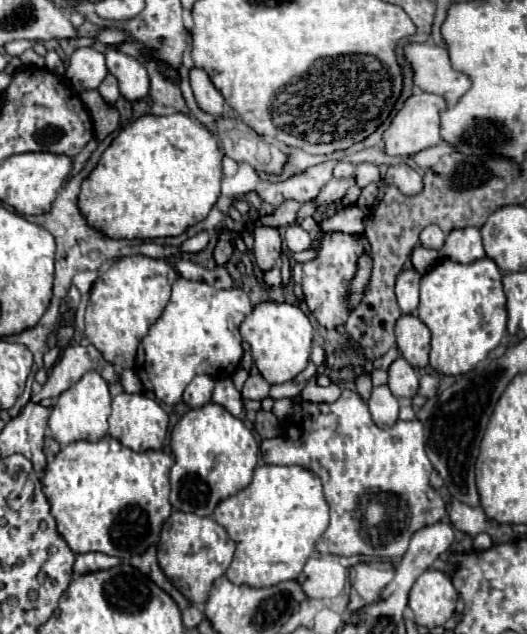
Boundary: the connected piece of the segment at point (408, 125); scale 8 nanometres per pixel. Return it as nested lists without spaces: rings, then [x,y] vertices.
[[[415,91],[403,107],[395,113],[389,129],[383,133],[385,141],[385,153],[387,155],[399,155],[399,157],[409,157],[421,149],[427,149],[431,145],[441,143],[439,137],[439,111],[445,107],[445,99],[433,93],[423,93]]]

